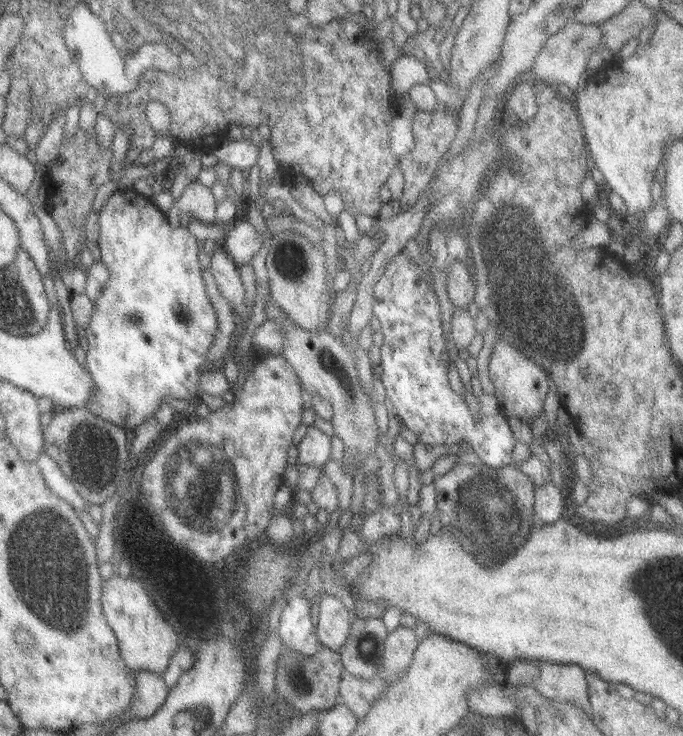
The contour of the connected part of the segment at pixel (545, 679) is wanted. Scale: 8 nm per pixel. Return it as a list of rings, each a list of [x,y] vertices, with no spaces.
[[[540,661],[534,664],[537,664],[538,674],[533,676],[532,688],[543,698],[572,704],[590,717],[586,674],[580,666]]]

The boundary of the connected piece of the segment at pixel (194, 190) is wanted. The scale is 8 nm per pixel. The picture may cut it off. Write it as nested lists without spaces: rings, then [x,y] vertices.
[[[191,181],[185,186],[181,196],[174,200],[173,208],[176,212],[185,212],[190,220],[202,223],[212,223],[217,202],[211,195],[210,186]]]

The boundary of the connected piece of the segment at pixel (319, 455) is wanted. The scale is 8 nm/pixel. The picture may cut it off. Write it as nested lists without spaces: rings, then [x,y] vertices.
[[[309,425],[301,440],[296,445],[296,460],[304,467],[322,467],[330,456],[329,437],[317,427]]]

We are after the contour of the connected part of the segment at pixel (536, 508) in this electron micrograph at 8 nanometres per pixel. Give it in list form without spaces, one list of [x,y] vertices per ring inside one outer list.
[[[551,482],[534,487],[532,520],[534,525],[546,525],[555,522],[563,512],[563,497]]]

